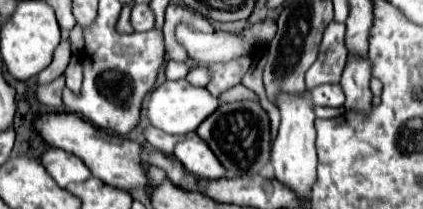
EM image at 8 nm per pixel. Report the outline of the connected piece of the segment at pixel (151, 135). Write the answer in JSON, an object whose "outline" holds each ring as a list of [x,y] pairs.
{"outline":[[[152,126],[144,128],[142,134],[144,134],[144,138],[146,138],[148,144],[152,144],[154,148],[158,148],[158,150],[162,150],[162,152],[166,152],[166,154],[172,154],[174,144],[176,144],[178,140],[188,138],[188,136],[170,136],[170,134],[166,134],[166,132],[158,130],[158,128],[152,128]]]}

